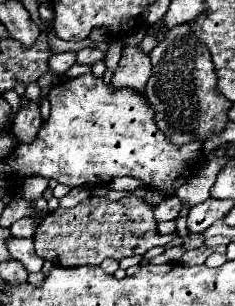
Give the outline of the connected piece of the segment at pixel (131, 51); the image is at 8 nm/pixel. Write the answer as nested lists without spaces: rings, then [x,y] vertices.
[[[135,31],[133,35],[125,37],[127,49],[123,51],[119,69],[111,79],[111,85],[115,89],[129,87],[133,91],[141,91],[141,95],[145,93],[145,83],[151,75],[151,61],[149,55],[137,51],[137,43],[141,43],[141,39],[143,39],[143,31]]]

